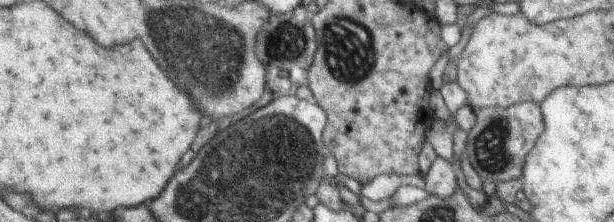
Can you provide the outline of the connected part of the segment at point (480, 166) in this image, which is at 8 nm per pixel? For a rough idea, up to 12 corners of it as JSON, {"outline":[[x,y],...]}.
{"outline":[[539,104],[484,107],[464,155],[482,181],[520,179]]}

